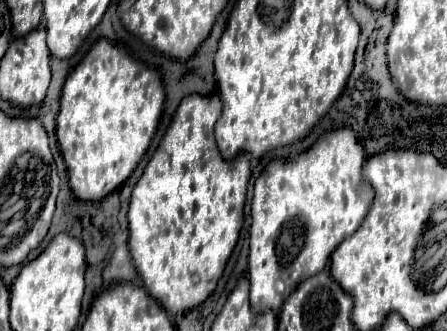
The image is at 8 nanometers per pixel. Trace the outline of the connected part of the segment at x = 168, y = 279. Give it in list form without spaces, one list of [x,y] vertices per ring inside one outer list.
[[[191,94],[183,98],[161,144],[153,152],[139,182],[135,184],[129,202],[127,218],[133,262],[143,278],[147,292],[173,314],[201,304],[215,290],[243,226],[243,208],[251,164],[243,152],[231,160],[225,160],[219,154],[213,138],[213,126],[219,116],[221,98],[217,94]]]

